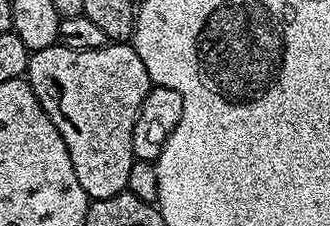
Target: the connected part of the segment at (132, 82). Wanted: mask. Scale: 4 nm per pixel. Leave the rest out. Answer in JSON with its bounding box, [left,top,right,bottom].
[27,44,151,200]

